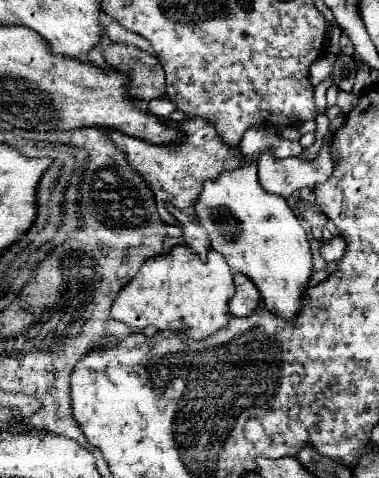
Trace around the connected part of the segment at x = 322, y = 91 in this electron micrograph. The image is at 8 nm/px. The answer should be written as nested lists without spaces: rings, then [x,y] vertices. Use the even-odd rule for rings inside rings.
[[[327,79],[315,87],[314,94],[317,115],[323,113],[326,110],[326,92],[332,85],[332,79]]]

